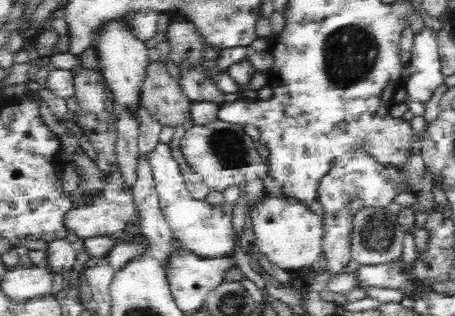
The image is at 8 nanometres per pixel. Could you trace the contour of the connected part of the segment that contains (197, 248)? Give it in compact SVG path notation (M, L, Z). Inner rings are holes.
M157 144L148 161L151 165L162 214L165 215L174 240L177 240L182 250L197 255L199 260L207 260L209 257L231 257L235 252L238 239L231 223L233 207L226 202L215 207L207 201L195 200L185 186L181 168L173 159L168 144Z

